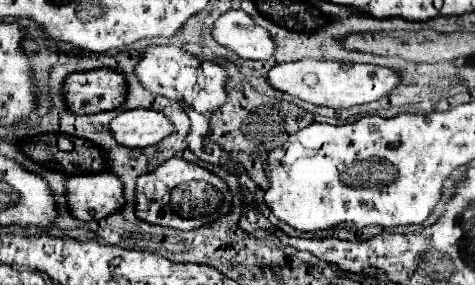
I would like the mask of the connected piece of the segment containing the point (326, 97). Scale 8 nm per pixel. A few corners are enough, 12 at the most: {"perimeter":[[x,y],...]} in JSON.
{"perimeter":[[302,59],[270,69],[272,87],[346,109],[402,83],[380,65]]}

